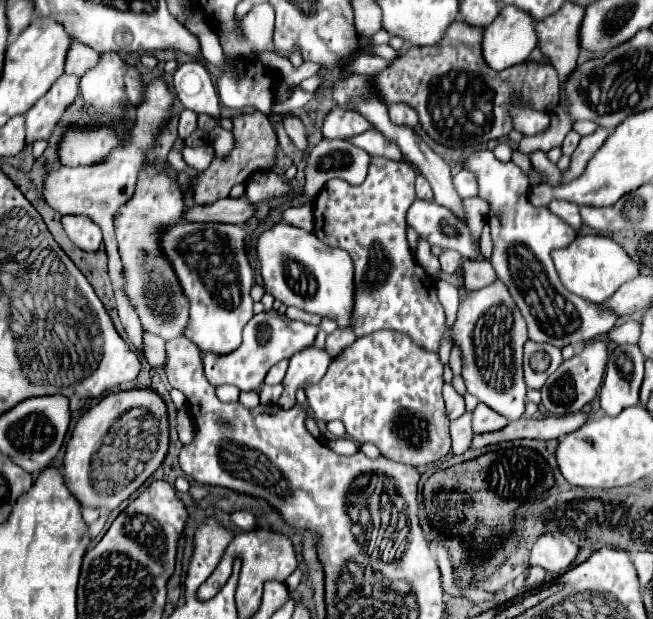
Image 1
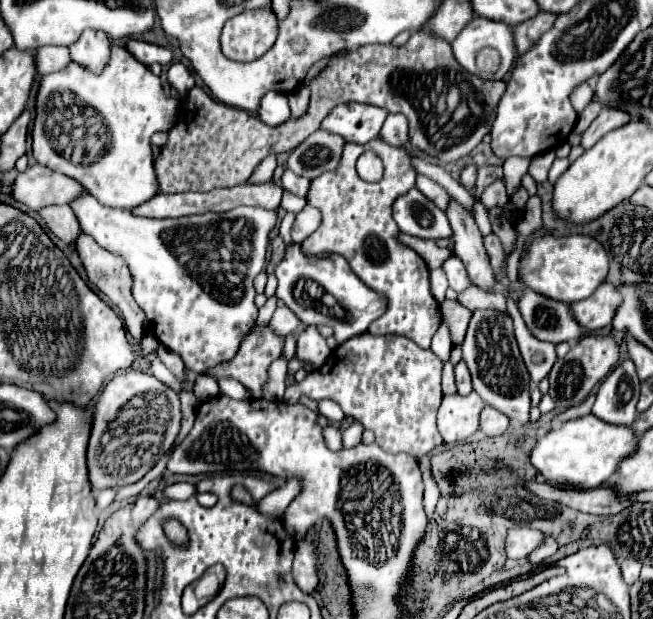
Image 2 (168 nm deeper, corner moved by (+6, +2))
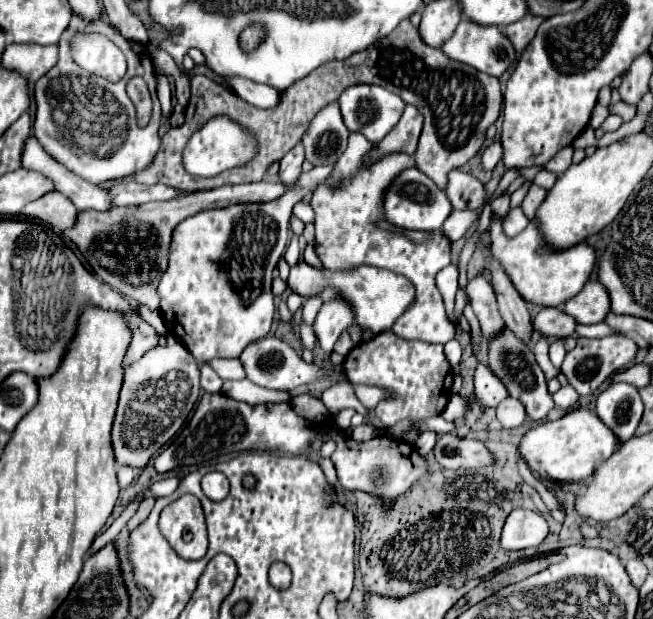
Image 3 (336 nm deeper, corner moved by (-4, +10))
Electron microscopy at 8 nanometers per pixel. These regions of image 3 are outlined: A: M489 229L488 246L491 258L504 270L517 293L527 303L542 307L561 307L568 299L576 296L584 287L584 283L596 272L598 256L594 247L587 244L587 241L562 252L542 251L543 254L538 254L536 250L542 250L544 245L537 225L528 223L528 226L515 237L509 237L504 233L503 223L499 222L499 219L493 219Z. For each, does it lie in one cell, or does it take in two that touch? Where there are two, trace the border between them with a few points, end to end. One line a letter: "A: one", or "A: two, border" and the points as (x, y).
A: one

